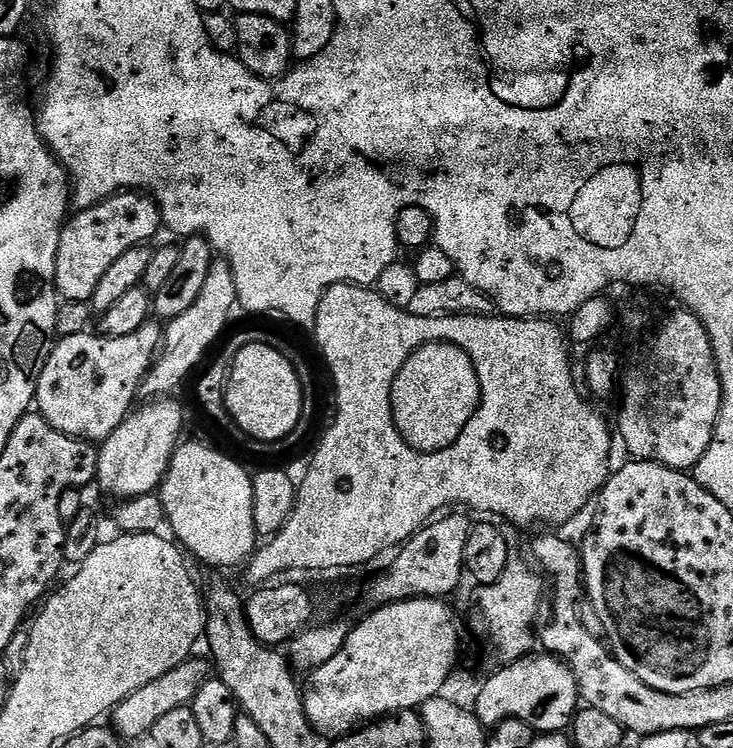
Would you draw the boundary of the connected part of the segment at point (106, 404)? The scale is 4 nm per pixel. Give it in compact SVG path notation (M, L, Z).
M149 322L143 324L138 330L134 330L134 334L126 334L122 338L114 338L113 336L101 336L93 334L91 331L79 332L73 336L59 337L53 347L51 346L48 353L48 361L46 362L46 370L42 370L42 378L38 378L38 390L36 391L36 399L34 401L35 407L38 409L41 416L46 418L46 422L50 422L50 426L54 426L54 430L62 430L62 434L67 436L77 436L80 440L87 440L89 442L103 442L108 436L114 433L120 423L122 423L129 413L132 412L136 403L136 392L141 391L144 375L152 369L152 362L156 359L162 347L162 328L159 323Z

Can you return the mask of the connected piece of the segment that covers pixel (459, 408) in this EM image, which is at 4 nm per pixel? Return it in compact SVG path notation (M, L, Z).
M437 340L412 352L391 387L395 428L412 449L440 452L457 441L480 404L481 384L473 360L458 346Z

